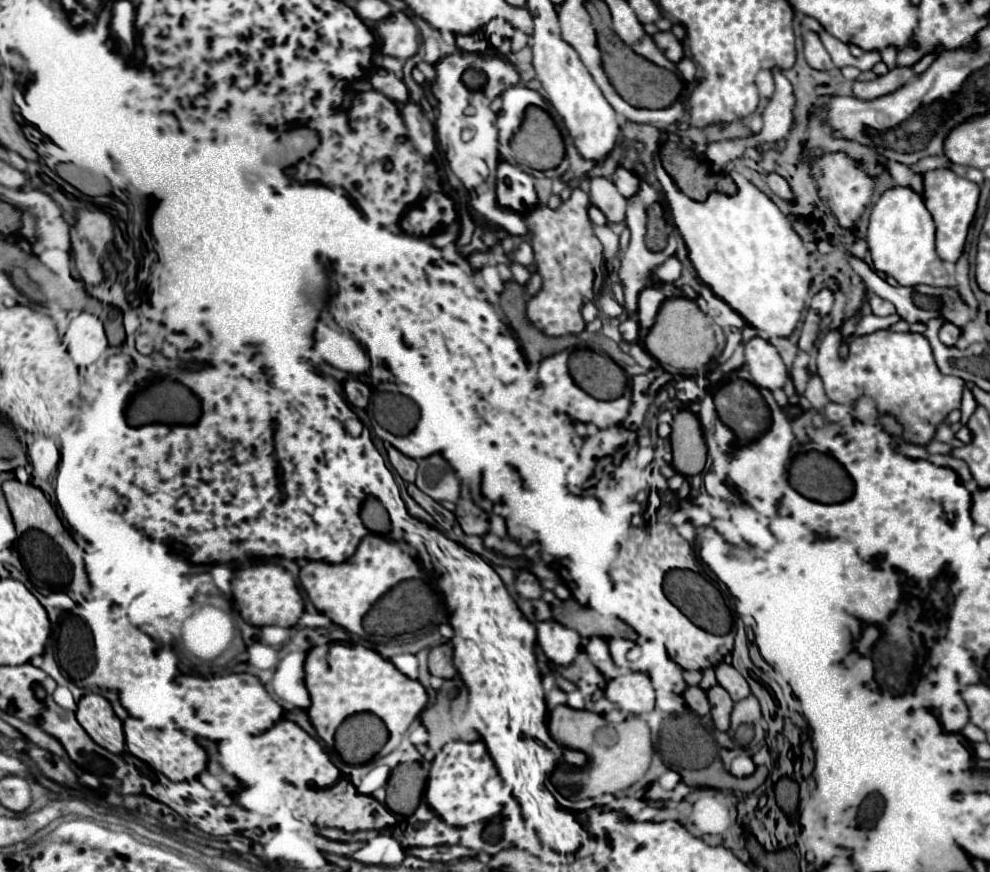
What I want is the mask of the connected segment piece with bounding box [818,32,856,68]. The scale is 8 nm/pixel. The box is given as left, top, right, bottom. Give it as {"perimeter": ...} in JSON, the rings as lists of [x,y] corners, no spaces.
{"perimeter":[[[818,32],[818,38],[820,38],[820,42],[824,44],[824,48],[828,50],[828,54],[832,56],[836,68],[856,66],[856,58],[850,54],[850,50],[848,50],[848,46],[846,46],[844,42],[836,40],[836,38],[830,36],[828,32]]]}

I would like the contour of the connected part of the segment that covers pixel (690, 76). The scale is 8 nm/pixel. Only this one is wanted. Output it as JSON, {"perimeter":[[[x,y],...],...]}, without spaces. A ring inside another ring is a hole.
{"perimeter":[[[684,58],[678,64],[678,68],[680,68],[680,72],[682,72],[682,76],[684,76],[686,82],[694,82],[696,80],[696,66],[694,66],[694,62],[690,58]]]}

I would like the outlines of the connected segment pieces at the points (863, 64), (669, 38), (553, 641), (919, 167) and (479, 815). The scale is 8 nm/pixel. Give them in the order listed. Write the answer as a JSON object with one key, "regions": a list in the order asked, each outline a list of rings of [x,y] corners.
{"regions":[[[[873,50],[863,53],[863,57],[858,58],[857,68],[860,71],[871,70],[873,66],[881,61],[880,52]]],[[[658,32],[658,34],[654,34],[652,38],[654,38],[656,46],[664,52],[664,56],[666,56],[670,62],[678,64],[680,58],[684,58],[684,46],[682,46],[682,42],[680,42],[672,32]]],[[[554,620],[536,624],[536,630],[540,632],[540,646],[544,654],[556,666],[568,666],[574,662],[580,652],[580,634],[576,630],[570,630]]],[[[945,155],[942,156],[930,156],[918,161],[918,164],[912,165],[914,172],[926,172],[929,170],[935,170],[939,168],[950,168],[951,162]]],[[[450,742],[432,760],[424,800],[432,812],[450,826],[468,826],[472,822],[482,822],[496,816],[500,806],[500,776],[484,744]]]]}

